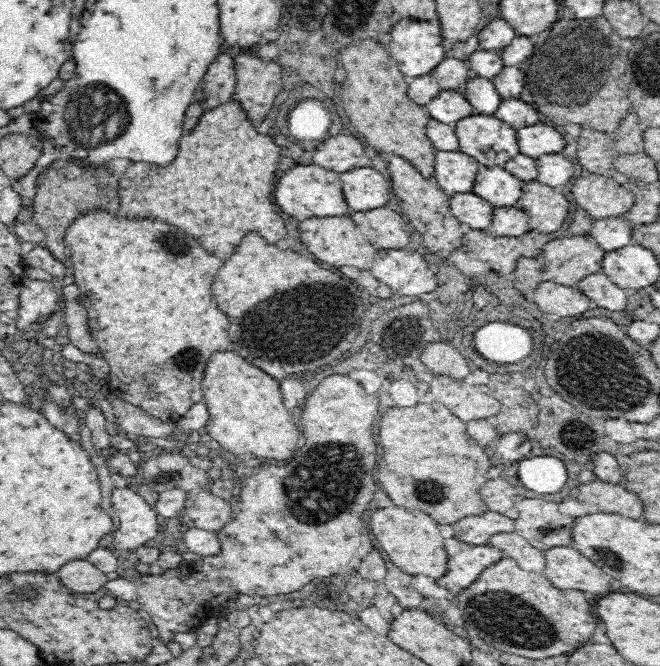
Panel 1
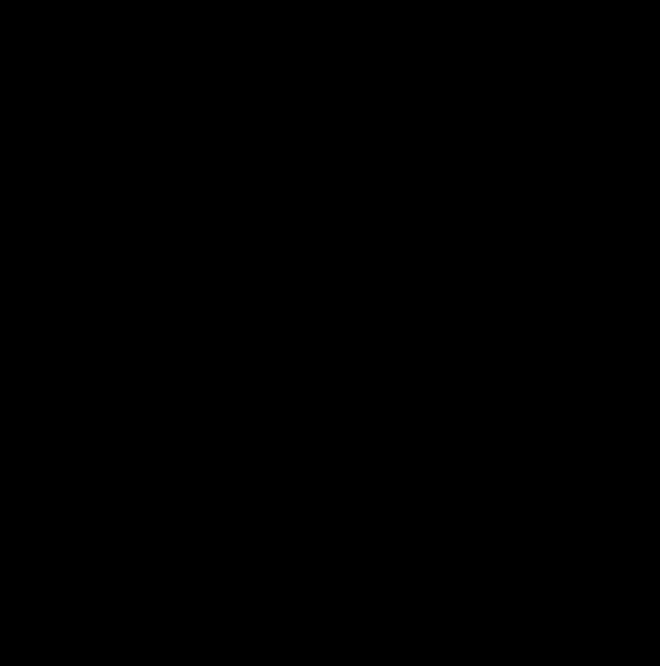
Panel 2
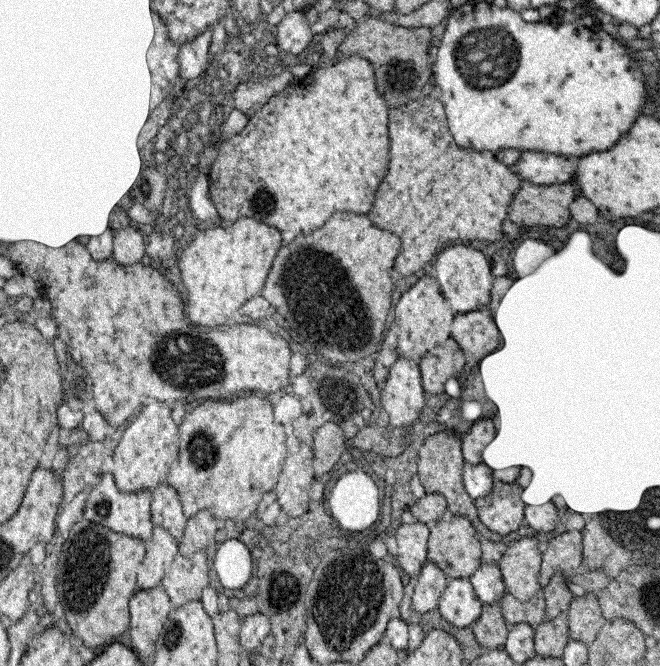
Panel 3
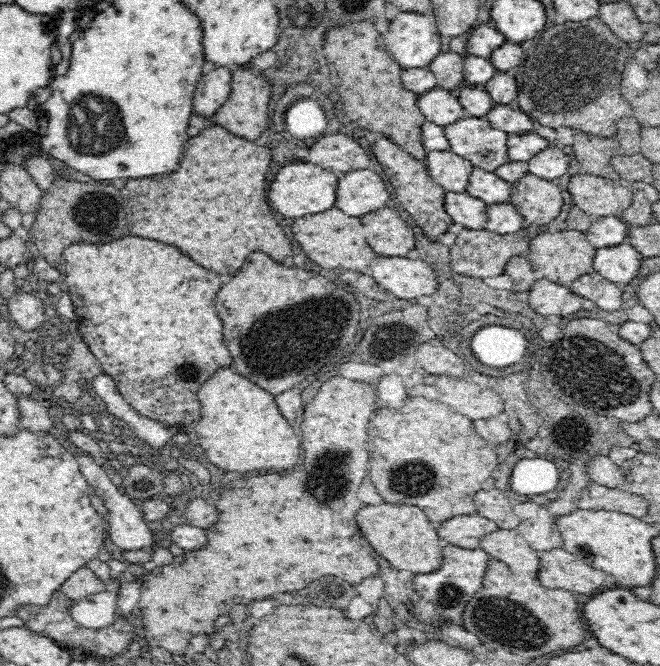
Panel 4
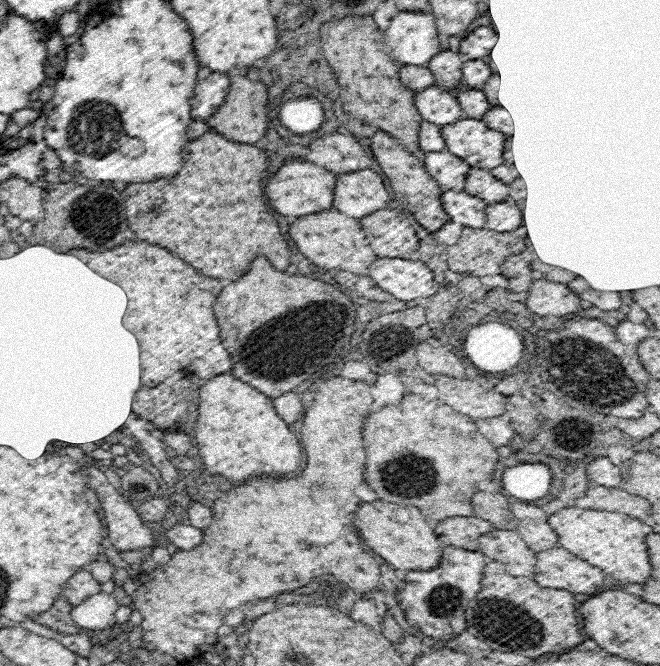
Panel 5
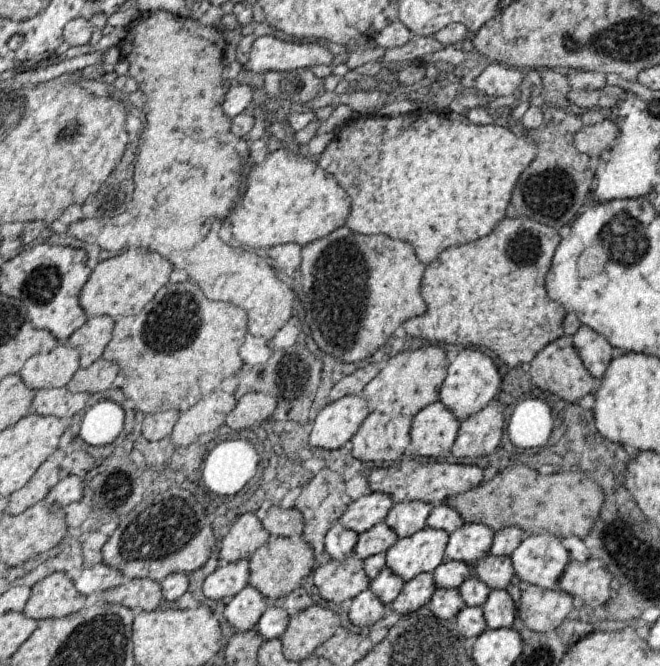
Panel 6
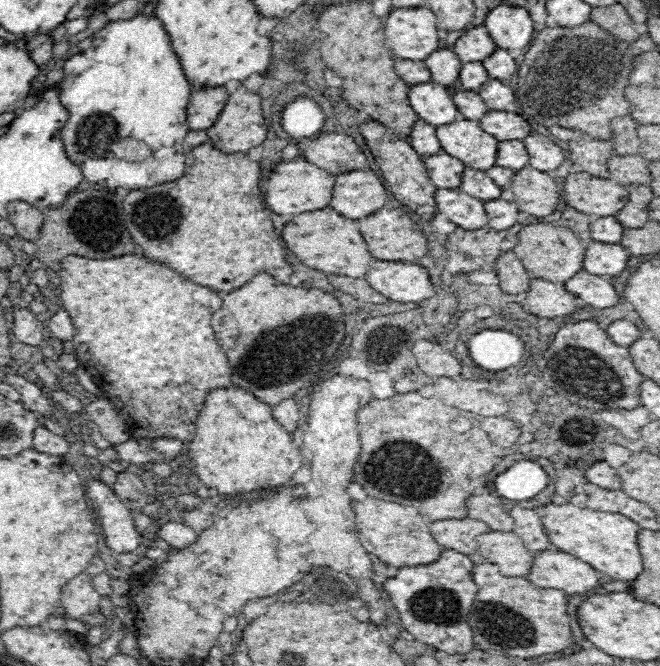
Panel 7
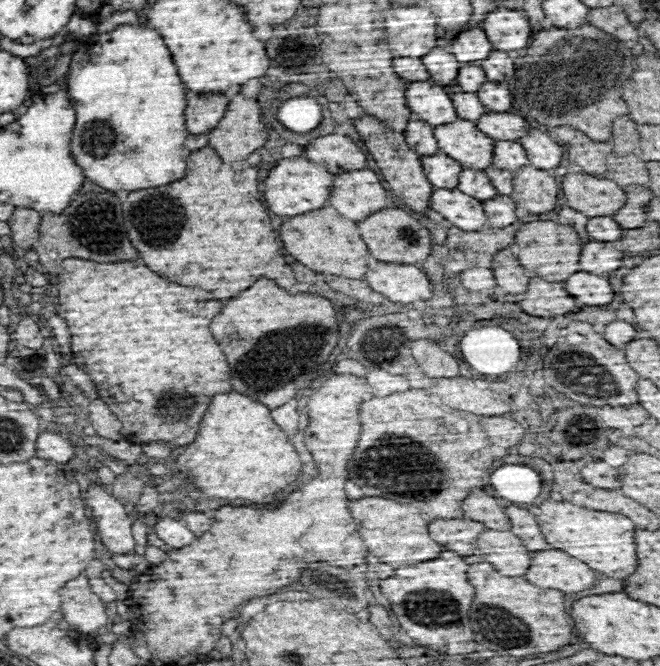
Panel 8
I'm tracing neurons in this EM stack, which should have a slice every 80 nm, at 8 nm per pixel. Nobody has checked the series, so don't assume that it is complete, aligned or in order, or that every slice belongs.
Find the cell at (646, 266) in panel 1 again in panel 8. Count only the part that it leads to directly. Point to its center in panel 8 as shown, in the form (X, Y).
(600, 258)

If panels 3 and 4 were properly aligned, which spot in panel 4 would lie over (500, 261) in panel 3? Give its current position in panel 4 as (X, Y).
(296, 152)

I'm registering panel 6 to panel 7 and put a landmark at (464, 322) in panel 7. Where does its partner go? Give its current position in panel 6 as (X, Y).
(269, 453)

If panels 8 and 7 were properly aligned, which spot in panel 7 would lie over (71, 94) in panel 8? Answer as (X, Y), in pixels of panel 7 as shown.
(71, 94)

